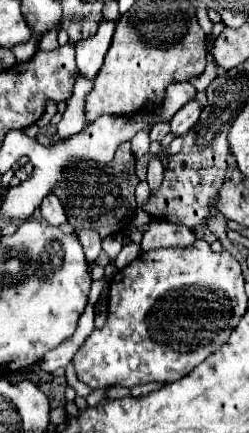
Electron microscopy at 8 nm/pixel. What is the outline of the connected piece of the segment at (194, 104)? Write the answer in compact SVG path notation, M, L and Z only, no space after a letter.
M197 99L189 101L187 105L183 105L183 107L175 113L175 117L171 119L171 133L175 133L175 135L185 135L185 133L197 123L199 113L201 113L201 105L199 105Z

